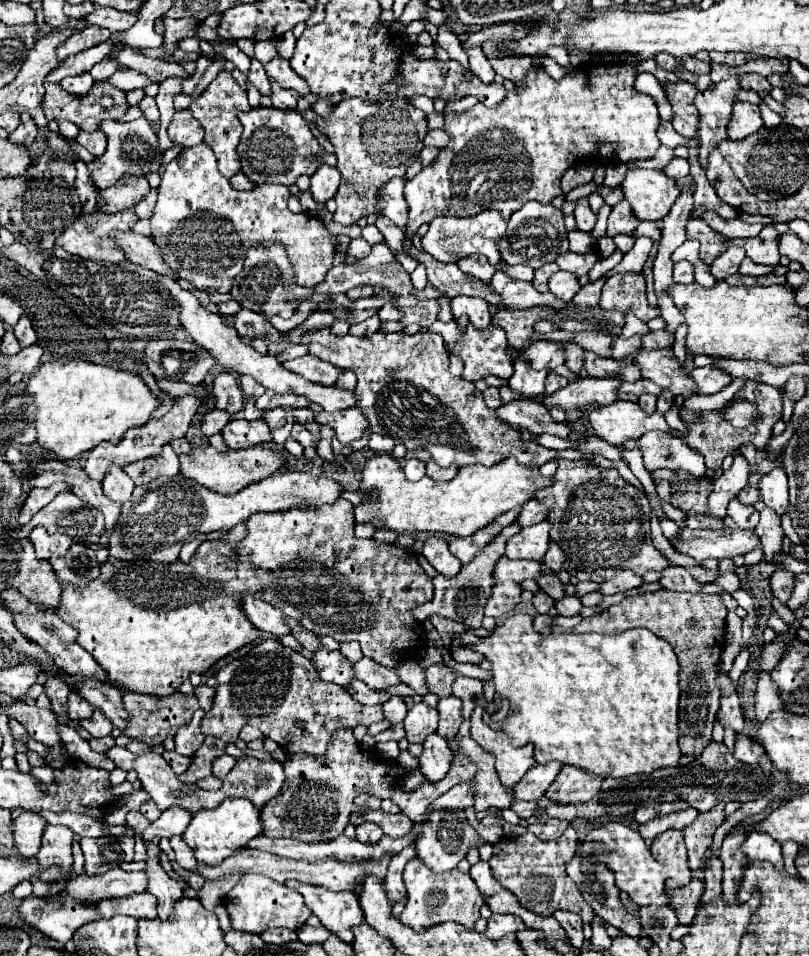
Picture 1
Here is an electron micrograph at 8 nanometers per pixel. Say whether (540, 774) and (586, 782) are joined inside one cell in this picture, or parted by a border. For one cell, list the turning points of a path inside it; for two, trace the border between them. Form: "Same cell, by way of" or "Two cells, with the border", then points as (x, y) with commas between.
Two cells, with the border (545, 796), (546, 791), (549, 790), (550, 785), (552, 785), (552, 783), (554, 782), (554, 779), (557, 779), (558, 773), (560, 773), (563, 766)

